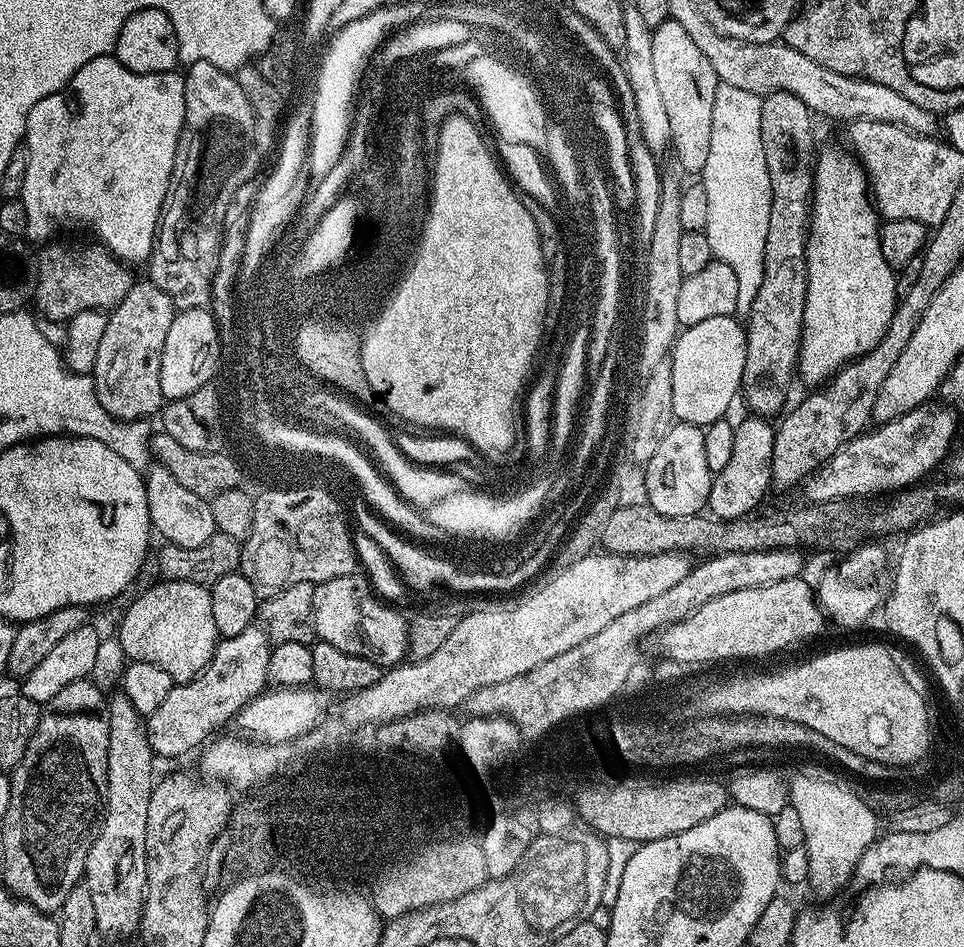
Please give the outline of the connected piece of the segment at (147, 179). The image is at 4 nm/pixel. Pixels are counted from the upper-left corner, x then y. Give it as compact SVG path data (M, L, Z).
M109 54L107 56L99 56L94 58L90 62L86 62L86 66L82 66L82 70L78 70L74 74L74 78L70 78L68 85L62 90L58 90L54 94L50 94L46 98L42 98L42 102L38 102L38 106L34 106L34 110L30 110L28 115L28 125L24 131L26 137L26 143L28 145L29 164L26 166L25 182L22 184L21 192L18 197L21 204L24 205L26 210L26 222L28 223L28 230L26 233L27 239L32 240L44 240L40 242L48 242L53 239L52 236L55 232L60 232L63 228L81 228L84 232L93 232L95 239L99 243L103 244L117 260L129 265L135 266L135 264L143 265L145 261L151 257L154 251L154 245L152 243L156 240L156 223L160 220L160 211L164 208L164 199L167 201L170 196L170 189L174 183L174 173L176 171L176 151L178 150L178 142L180 141L180 135L184 129L184 119L186 118L186 86L184 85L183 75L179 71L173 70L170 72L155 72L154 74L138 74L134 70L130 70L126 66L122 66L122 62L116 60L115 55Z

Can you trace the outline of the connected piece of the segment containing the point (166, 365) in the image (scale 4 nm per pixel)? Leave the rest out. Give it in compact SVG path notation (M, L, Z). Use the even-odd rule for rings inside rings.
M207 307L177 311L170 322L170 330L166 333L166 346L162 346L160 385L165 401L186 398L194 394L194 390L212 382L219 363L219 330L212 312Z

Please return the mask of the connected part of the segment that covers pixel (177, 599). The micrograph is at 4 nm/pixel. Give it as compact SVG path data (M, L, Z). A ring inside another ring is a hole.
M161 579L159 583L146 589L125 610L118 639L129 661L162 666L173 682L187 684L207 668L221 639L214 626L210 591L205 585L194 582Z

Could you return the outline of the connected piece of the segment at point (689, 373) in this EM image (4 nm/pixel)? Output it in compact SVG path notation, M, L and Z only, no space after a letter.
M735 315L706 318L706 322L698 322L694 326L684 328L677 335L670 353L670 367L674 390L674 417L679 423L707 426L729 415L728 407L741 391L742 370L746 366L745 325L741 321L739 324L736 319Z

